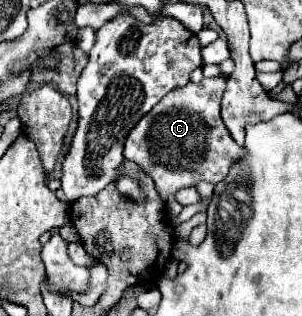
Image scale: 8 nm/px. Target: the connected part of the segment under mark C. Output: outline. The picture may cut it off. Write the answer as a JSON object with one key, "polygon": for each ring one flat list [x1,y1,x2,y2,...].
{"polygon":[[222,76,174,88,128,134,124,144,126,160,136,162,144,172,148,172,148,176,152,176,162,200,174,200,180,188,190,188,198,182,222,182,232,162,244,156,244,148,232,140,220,116,224,88,226,80]]}

